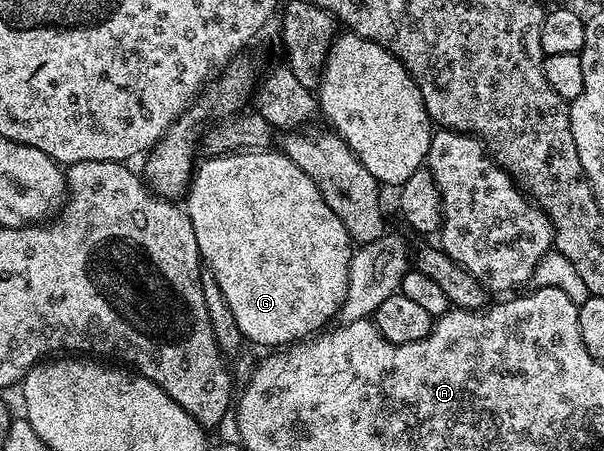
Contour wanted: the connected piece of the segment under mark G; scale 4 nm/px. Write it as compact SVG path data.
M240 151L221 154L217 157L208 156L194 170L189 188L186 190L185 208L193 223L193 235L197 235L199 256L206 268L214 273L217 287L221 287L221 295L225 295L225 303L229 303L229 311L237 319L237 327L248 342L255 345L275 345L271 347L287 347L292 343L302 342L312 335L318 334L333 317L340 312L346 289L349 287L350 261L353 252L351 236L345 231L345 223L325 203L321 191L317 191L317 183L293 163L282 151Z

